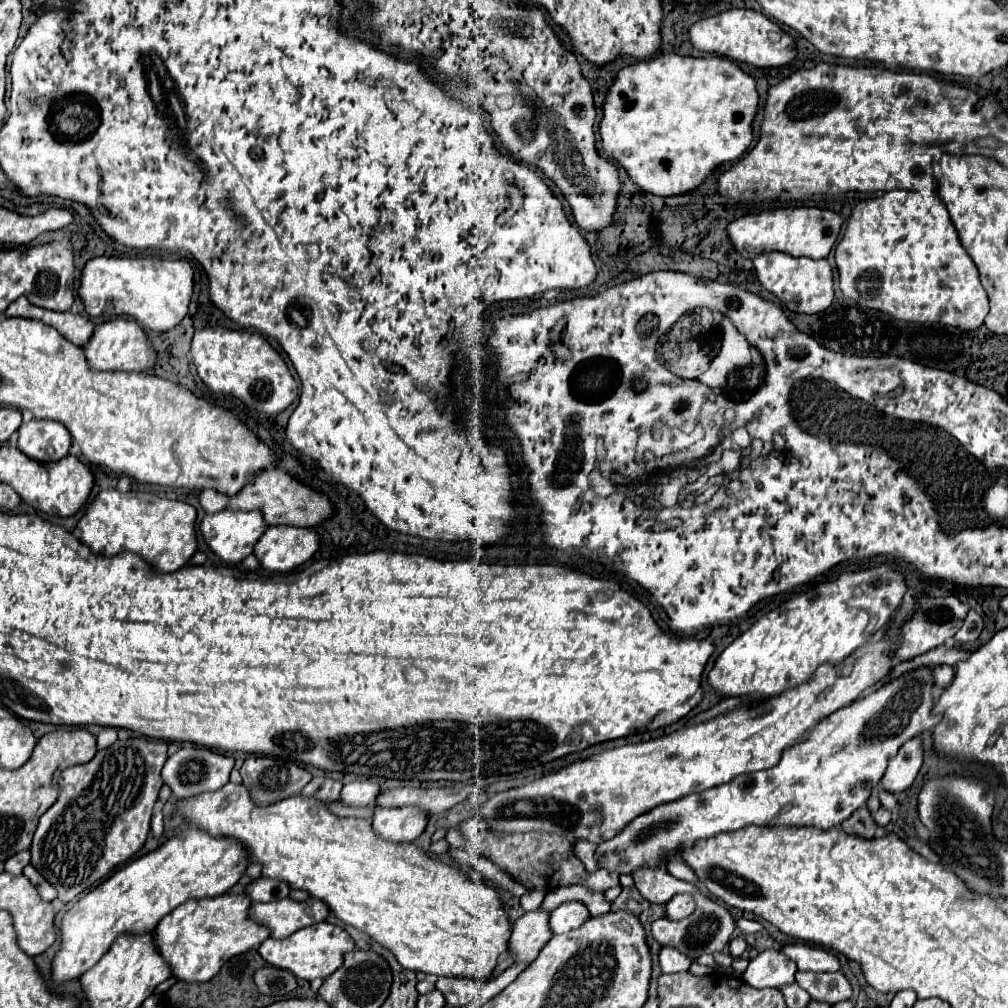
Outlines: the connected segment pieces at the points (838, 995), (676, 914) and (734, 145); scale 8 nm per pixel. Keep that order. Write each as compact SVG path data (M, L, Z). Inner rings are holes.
M797 971L795 981L815 1001L825 1001L829 1005L835 1005L835 1003L851 997L851 985L841 971L837 971L837 973L803 973L803 971Z
M681 893L675 895L669 903L667 903L667 917L673 921L679 921L683 917L689 917L695 911L695 899L689 893Z
M661 55L655 57L651 61L641 61L635 63L631 67L625 67L619 71L615 83L611 85L609 93L607 93L607 101L605 101L605 111L603 111L603 121L601 121L601 143L603 143L603 151L617 161L621 167L625 167L625 171L629 173L631 181L637 183L641 189L645 189L647 193L653 195L661 195L661 197L677 197L677 195L685 195L695 191L719 165L727 163L727 161L735 161L739 157L743 157L753 141L753 119L757 113L757 105L759 105L759 93L755 89L755 79L749 77L747 73L743 73L739 69L739 65L731 59L725 57L681 57L681 55Z

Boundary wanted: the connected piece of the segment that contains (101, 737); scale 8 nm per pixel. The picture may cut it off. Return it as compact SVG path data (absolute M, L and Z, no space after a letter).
M104 728L96 737L98 751L111 746L117 740L117 729Z

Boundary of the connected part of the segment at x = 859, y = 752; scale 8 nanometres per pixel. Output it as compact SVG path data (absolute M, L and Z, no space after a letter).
M917 667L907 671L901 677L881 685L879 689L863 695L845 709L839 709L831 717L823 719L809 733L809 739L787 749L773 769L755 771L743 777L735 777L729 783L723 783L715 789L703 793L691 793L679 801L671 801L651 809L649 813L633 819L619 835L609 841L603 841L597 847L599 867L607 867L617 873L633 873L641 865L657 867L663 865L667 855L679 855L679 849L691 847L695 841L705 837L715 837L723 831L735 831L747 825L795 825L805 827L813 825L817 829L831 829L841 825L853 811L857 811L869 799L873 787L879 783L887 769L887 759L893 757L899 747L913 739L915 735L933 729L943 715L933 713L933 667Z

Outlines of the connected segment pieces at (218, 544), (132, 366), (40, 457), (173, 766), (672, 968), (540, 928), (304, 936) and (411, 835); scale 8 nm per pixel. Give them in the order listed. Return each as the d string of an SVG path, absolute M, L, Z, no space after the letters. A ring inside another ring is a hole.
M219 511L205 515L201 523L205 543L227 563L241 563L253 553L255 543L265 533L259 511Z
M111 319L95 327L93 337L83 347L89 365L97 371L153 371L157 353L147 339L147 333L131 319Z
M31 419L19 427L19 449L37 461L57 461L69 453L71 435L55 421Z
M181 747L175 755L171 755L161 771L163 781L171 787L175 797L193 797L205 791L215 791L229 783L229 773L233 769L233 757L225 757L219 753L213 753L211 749L203 747Z
M663 947L661 949L661 955L659 955L659 965L663 969L663 973L677 973L677 971L689 971L691 967L691 959L675 949L667 949Z
M535 909L527 911L515 921L509 939L509 951L515 953L515 961L533 963L543 945L551 939L553 933L549 927L549 915L549 911Z
M323 921L323 923L317 923L315 927L303 927L295 935L289 935L287 939L273 939L273 937L269 937L269 939L265 939L261 943L259 953L261 953L261 957L269 965L279 967L279 969L287 969L295 977L311 981L315 977L325 979L333 971L337 971L341 967L341 963L343 963L343 953L353 951L353 949L355 949L353 939L347 935L345 929Z
M377 807L373 815L373 829L387 841L415 841L425 831L429 817L431 815L419 807Z

